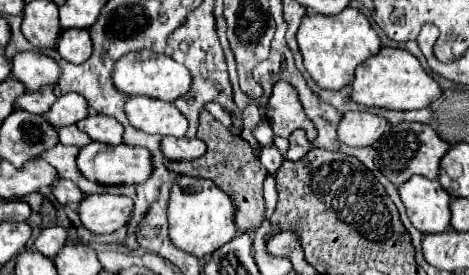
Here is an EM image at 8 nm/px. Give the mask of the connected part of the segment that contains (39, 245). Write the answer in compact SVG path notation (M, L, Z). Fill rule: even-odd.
M52 226L52 228L44 228L38 238L34 240L34 246L40 254L44 254L46 258L54 258L58 254L58 250L64 246L68 232L62 226Z

